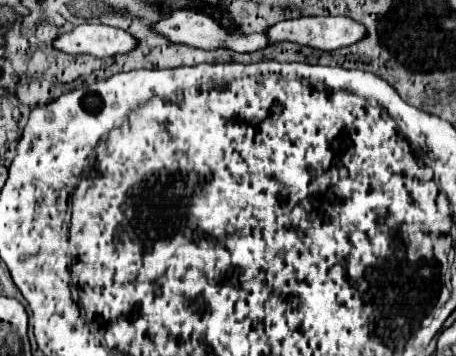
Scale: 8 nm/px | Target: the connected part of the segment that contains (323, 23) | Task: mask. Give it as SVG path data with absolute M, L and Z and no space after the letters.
M302 16L296 20L282 20L270 26L264 34L268 34L268 42L274 42L274 44L288 40L288 42L296 42L296 44L312 46L320 50L336 50L366 38L366 28L360 22L346 16Z

